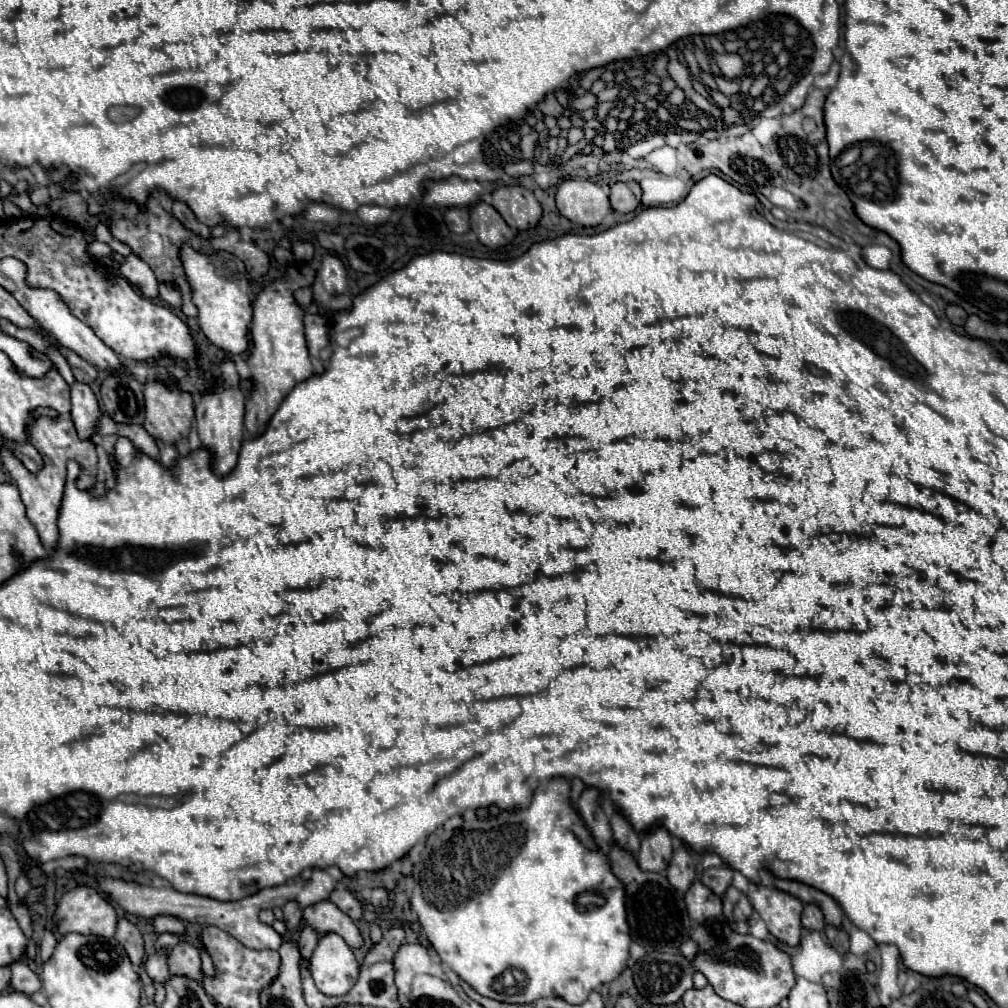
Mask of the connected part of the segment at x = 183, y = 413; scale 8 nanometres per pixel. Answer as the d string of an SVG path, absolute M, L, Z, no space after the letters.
M161 380L147 382L143 386L145 396L145 430L163 442L179 440L189 434L193 418L193 396L167 386Z

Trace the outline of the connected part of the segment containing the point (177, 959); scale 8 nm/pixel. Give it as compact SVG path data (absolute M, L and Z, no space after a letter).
M179 942L171 950L167 964L169 964L169 974L171 976L187 976L191 980L197 980L199 984L203 982L199 952L189 942Z

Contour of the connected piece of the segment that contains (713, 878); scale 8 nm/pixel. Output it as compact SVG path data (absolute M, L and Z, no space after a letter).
M721 866L721 868L707 868L701 876L701 882L717 896L723 896L725 890L731 886L731 876L733 876L733 870L727 868L727 866Z

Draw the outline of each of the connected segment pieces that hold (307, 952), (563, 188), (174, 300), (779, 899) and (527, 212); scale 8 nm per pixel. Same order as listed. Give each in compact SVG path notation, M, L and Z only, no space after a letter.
M305 924L303 928L301 928L301 932L299 932L299 952L301 952L301 958L303 960L309 960L311 958L311 954L313 954L313 950L315 950L315 946L317 946L317 934Z
M563 180L555 194L557 210L583 226L597 226L611 212L609 196L589 180Z
M161 284L159 300L167 302L171 308L181 308L181 294L179 294L179 288L175 288L175 284Z
M749 884L747 898L779 942L787 946L797 946L801 942L801 900L761 884Z
M515 184L493 190L493 208L513 230L529 230L541 218L541 204L531 190Z

